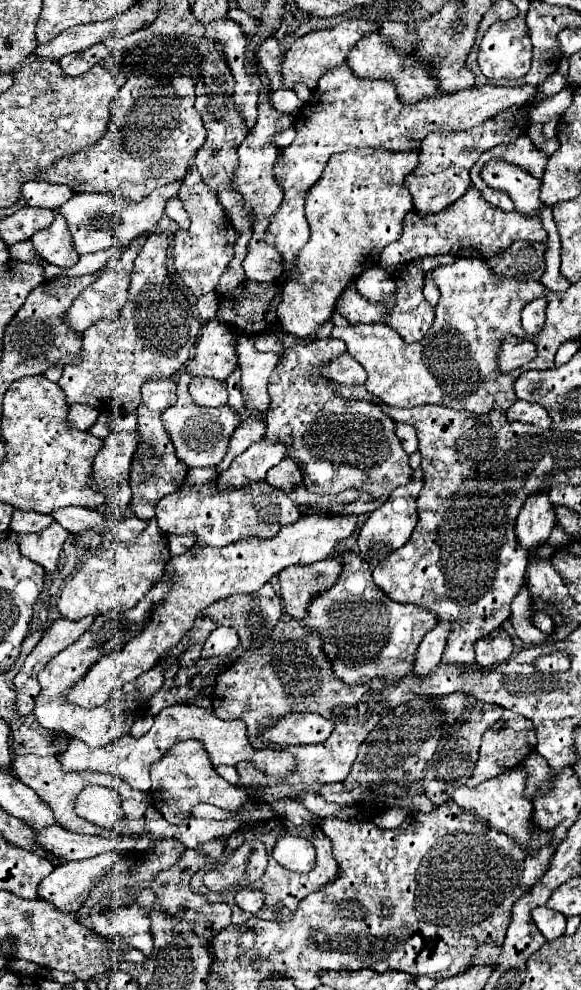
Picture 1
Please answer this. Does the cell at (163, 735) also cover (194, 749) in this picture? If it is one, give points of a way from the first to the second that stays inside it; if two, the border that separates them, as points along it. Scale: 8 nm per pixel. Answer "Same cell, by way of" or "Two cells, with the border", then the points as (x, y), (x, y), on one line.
Two cells, with the border (150, 789), (150, 768), (152, 764), (164, 756), (165, 753), (168, 753), (171, 745), (181, 741), (187, 739), (201, 740), (212, 764), (216, 767)

